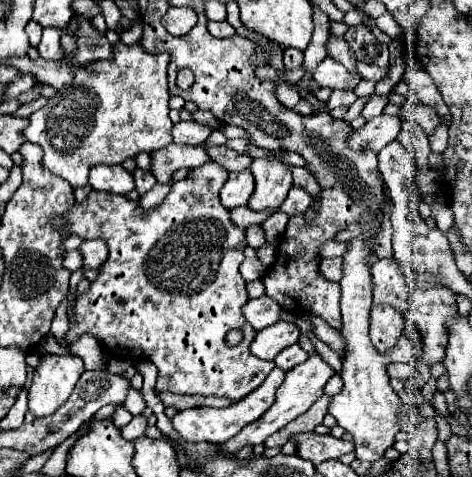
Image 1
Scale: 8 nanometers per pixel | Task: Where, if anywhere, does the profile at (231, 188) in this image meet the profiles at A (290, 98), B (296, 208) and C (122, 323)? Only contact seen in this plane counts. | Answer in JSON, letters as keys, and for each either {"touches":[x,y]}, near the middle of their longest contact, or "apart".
{"A":"apart","B":"apart","C":{"touches":[220,191]}}

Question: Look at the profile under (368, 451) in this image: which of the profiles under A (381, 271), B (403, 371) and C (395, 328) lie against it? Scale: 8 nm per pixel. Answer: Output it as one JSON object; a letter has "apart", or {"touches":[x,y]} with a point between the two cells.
{"A":{"touches":[372,285]},"B":{"touches":[392,363]},"C":{"touches":[371,340]}}

